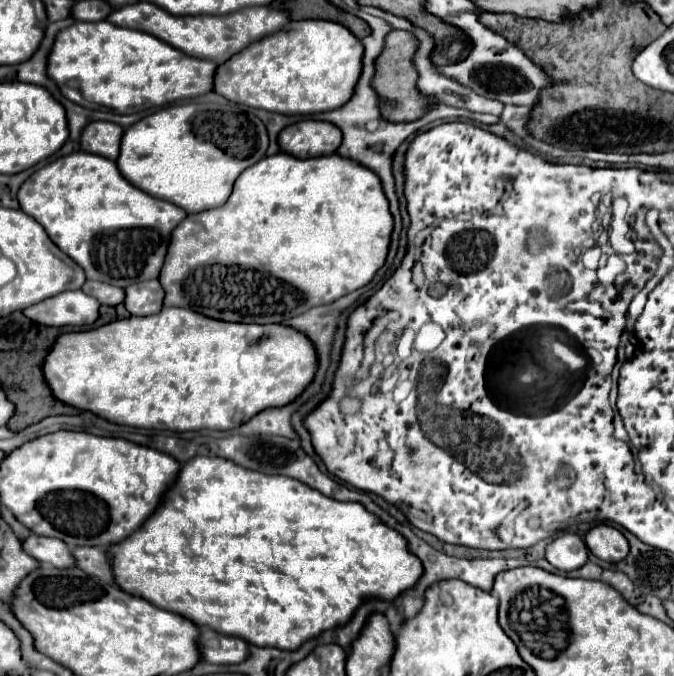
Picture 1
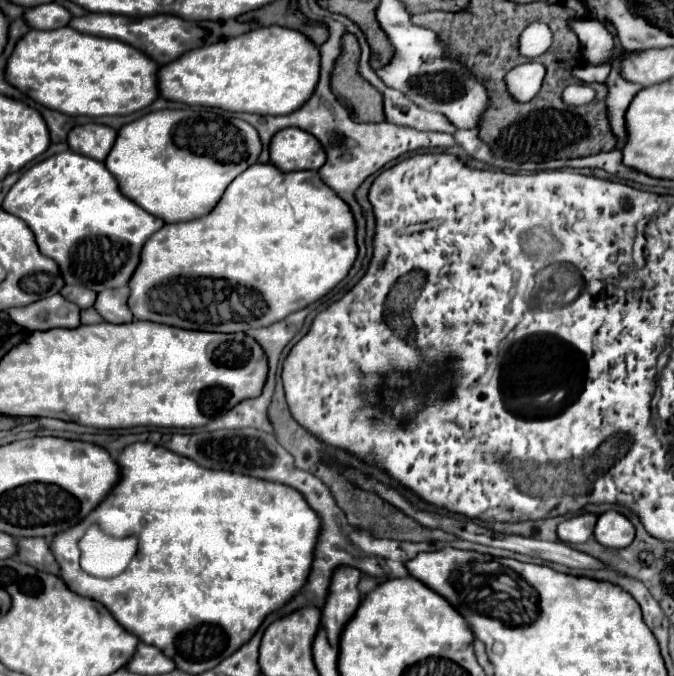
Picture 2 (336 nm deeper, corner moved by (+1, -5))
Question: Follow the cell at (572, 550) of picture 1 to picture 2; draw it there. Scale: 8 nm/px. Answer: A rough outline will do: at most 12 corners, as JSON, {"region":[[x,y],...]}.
{"region":[[584,512],[558,524],[558,538],[586,542],[598,516]]}

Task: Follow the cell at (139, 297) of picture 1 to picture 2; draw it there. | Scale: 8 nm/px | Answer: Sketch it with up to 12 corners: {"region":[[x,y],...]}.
{"region":[[128,288],[98,292],[94,308],[112,324],[132,322]]}

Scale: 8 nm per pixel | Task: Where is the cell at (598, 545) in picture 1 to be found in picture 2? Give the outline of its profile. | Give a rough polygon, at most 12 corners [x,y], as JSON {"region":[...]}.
{"region":[[616,510],[604,512],[594,530],[602,546],[626,548],[636,528]]}

